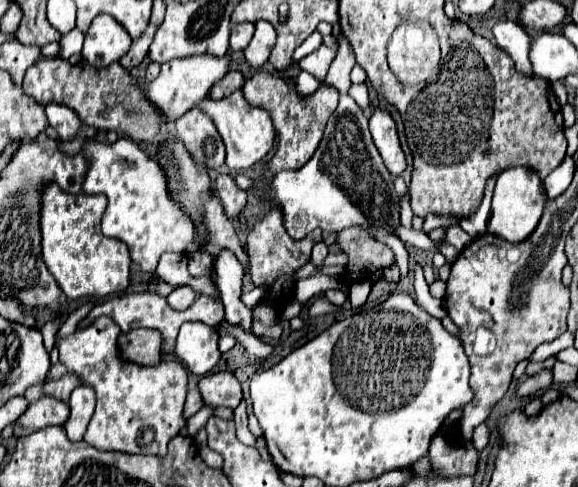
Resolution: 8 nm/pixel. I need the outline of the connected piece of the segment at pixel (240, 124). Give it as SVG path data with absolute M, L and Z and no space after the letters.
M235 91L229 97L219 99L219 101L205 97L197 107L213 119L219 135L223 137L223 143L227 147L227 161L225 161L225 165L229 169L235 169L235 171L237 169L249 169L251 165L261 161L267 155L267 151L273 147L275 129L273 129L269 113L263 111L263 109L257 109L257 107L251 107L245 101L243 91Z

